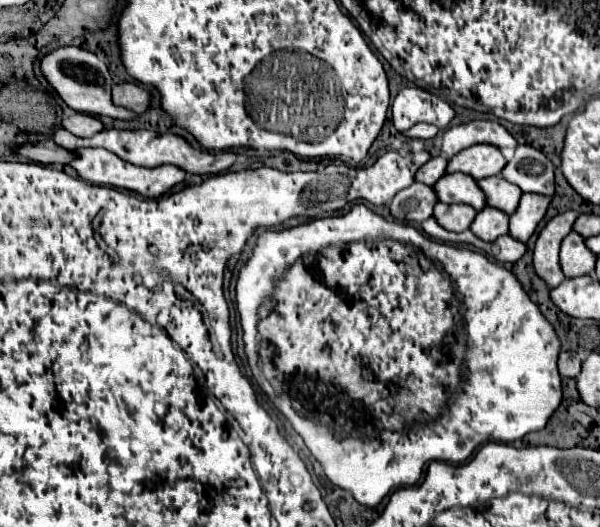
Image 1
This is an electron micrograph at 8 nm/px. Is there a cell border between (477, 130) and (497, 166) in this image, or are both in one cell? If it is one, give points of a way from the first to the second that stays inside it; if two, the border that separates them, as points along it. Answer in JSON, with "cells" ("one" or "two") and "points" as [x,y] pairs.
{"cells":"two","points":[[448,159],[455,156],[455,154],[460,154],[461,150],[469,149],[469,146],[474,146],[475,144],[496,146],[505,153]]}

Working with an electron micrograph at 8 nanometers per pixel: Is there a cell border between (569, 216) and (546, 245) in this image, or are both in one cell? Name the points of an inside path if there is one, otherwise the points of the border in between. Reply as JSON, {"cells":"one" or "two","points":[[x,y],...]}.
{"cells":"one","points":[[557,234]]}

